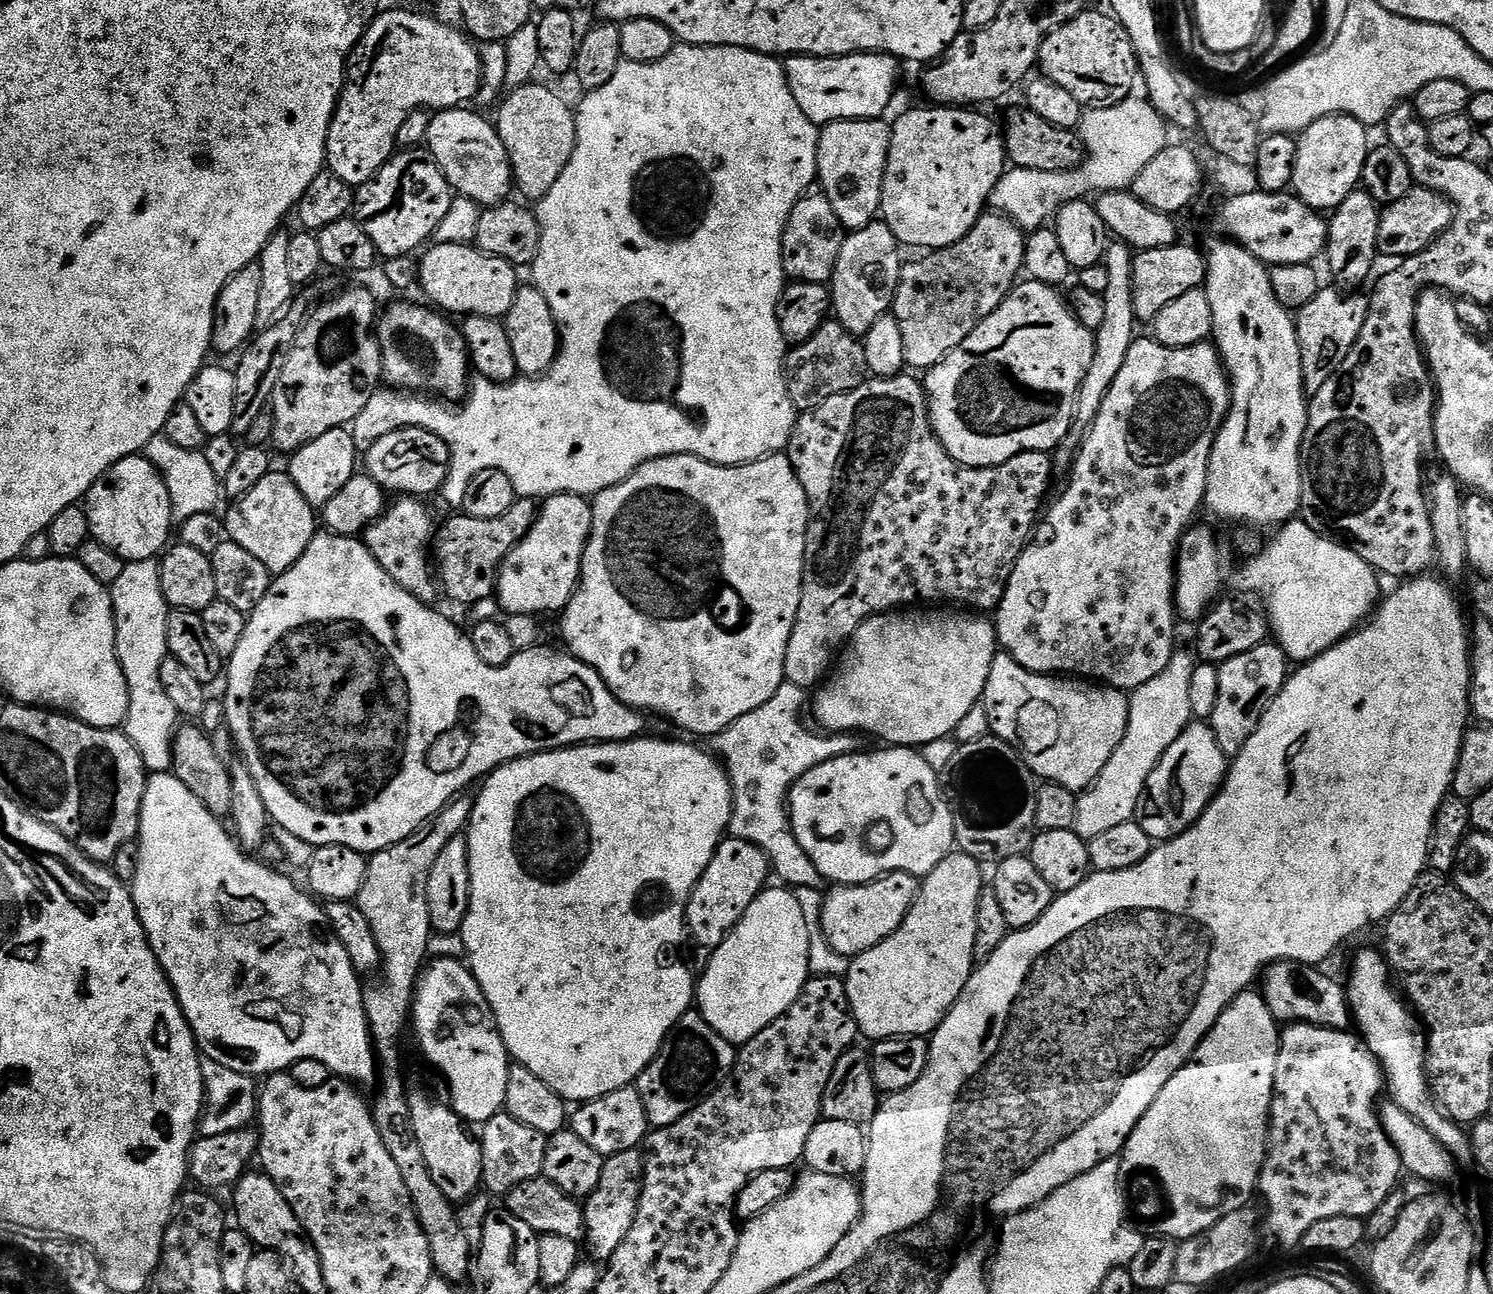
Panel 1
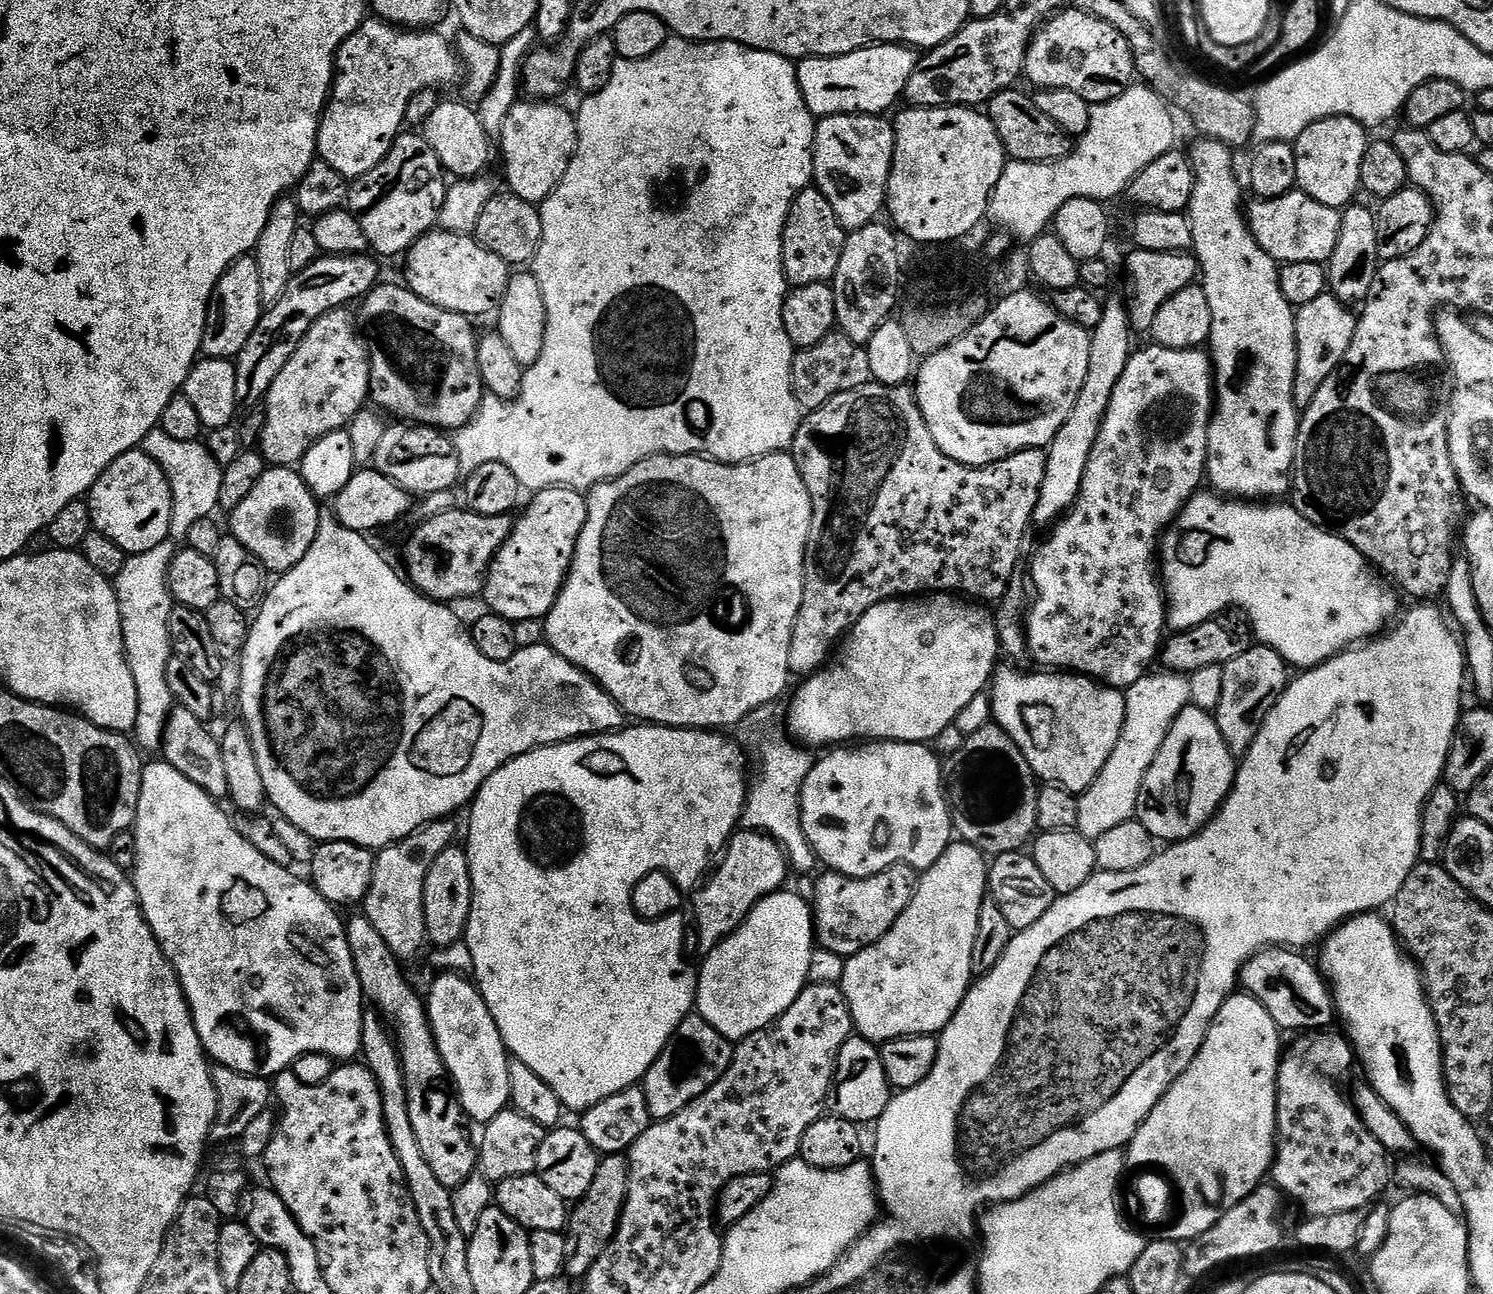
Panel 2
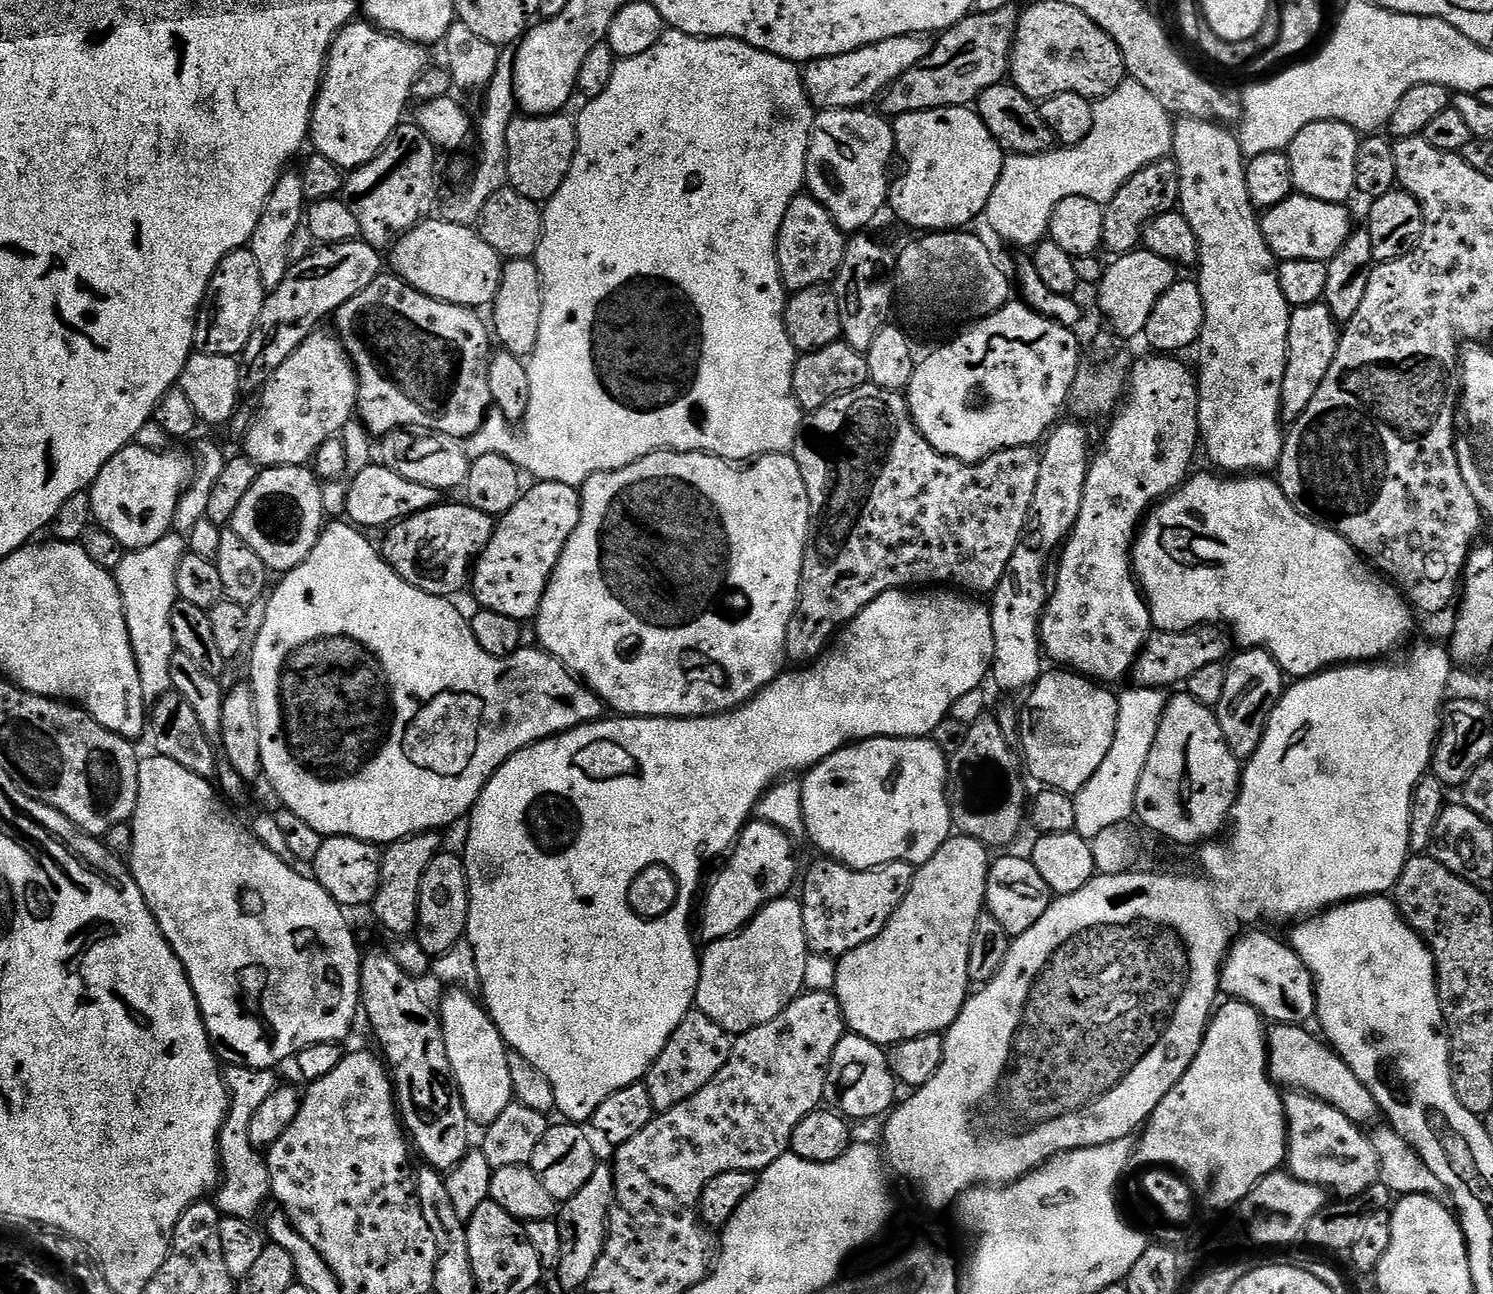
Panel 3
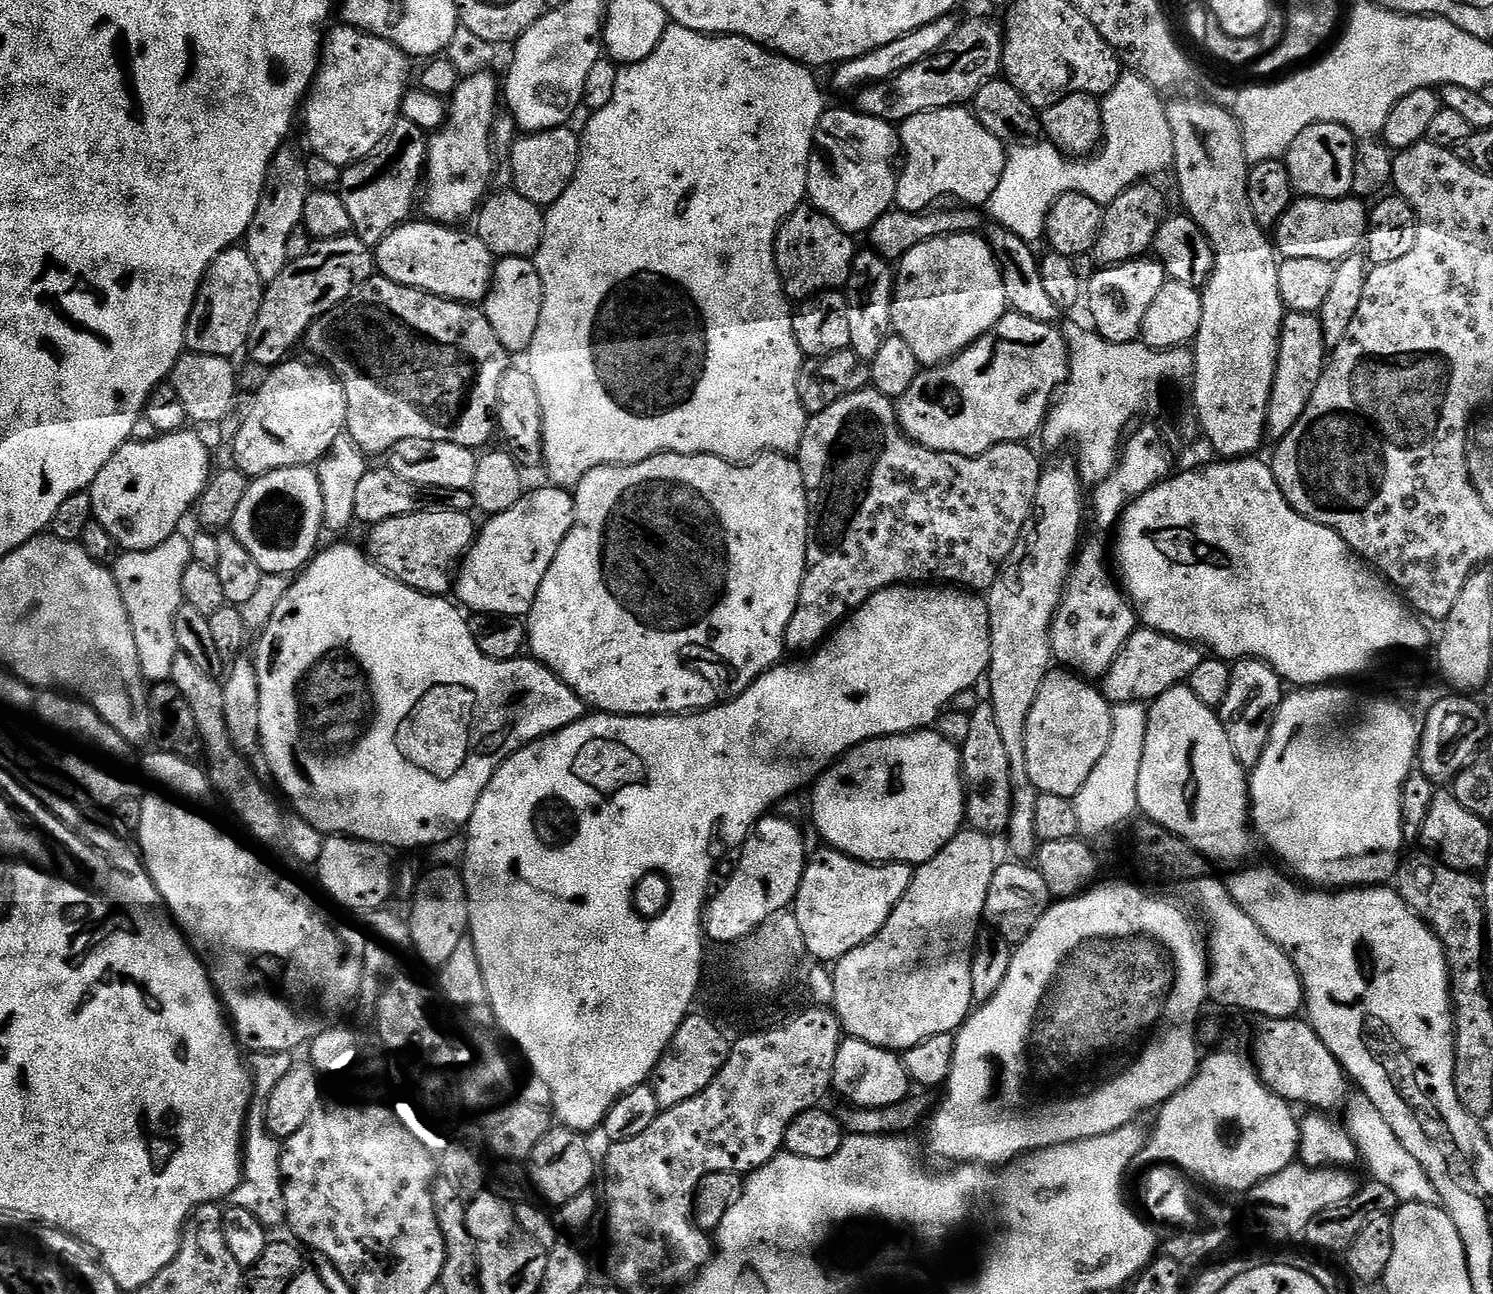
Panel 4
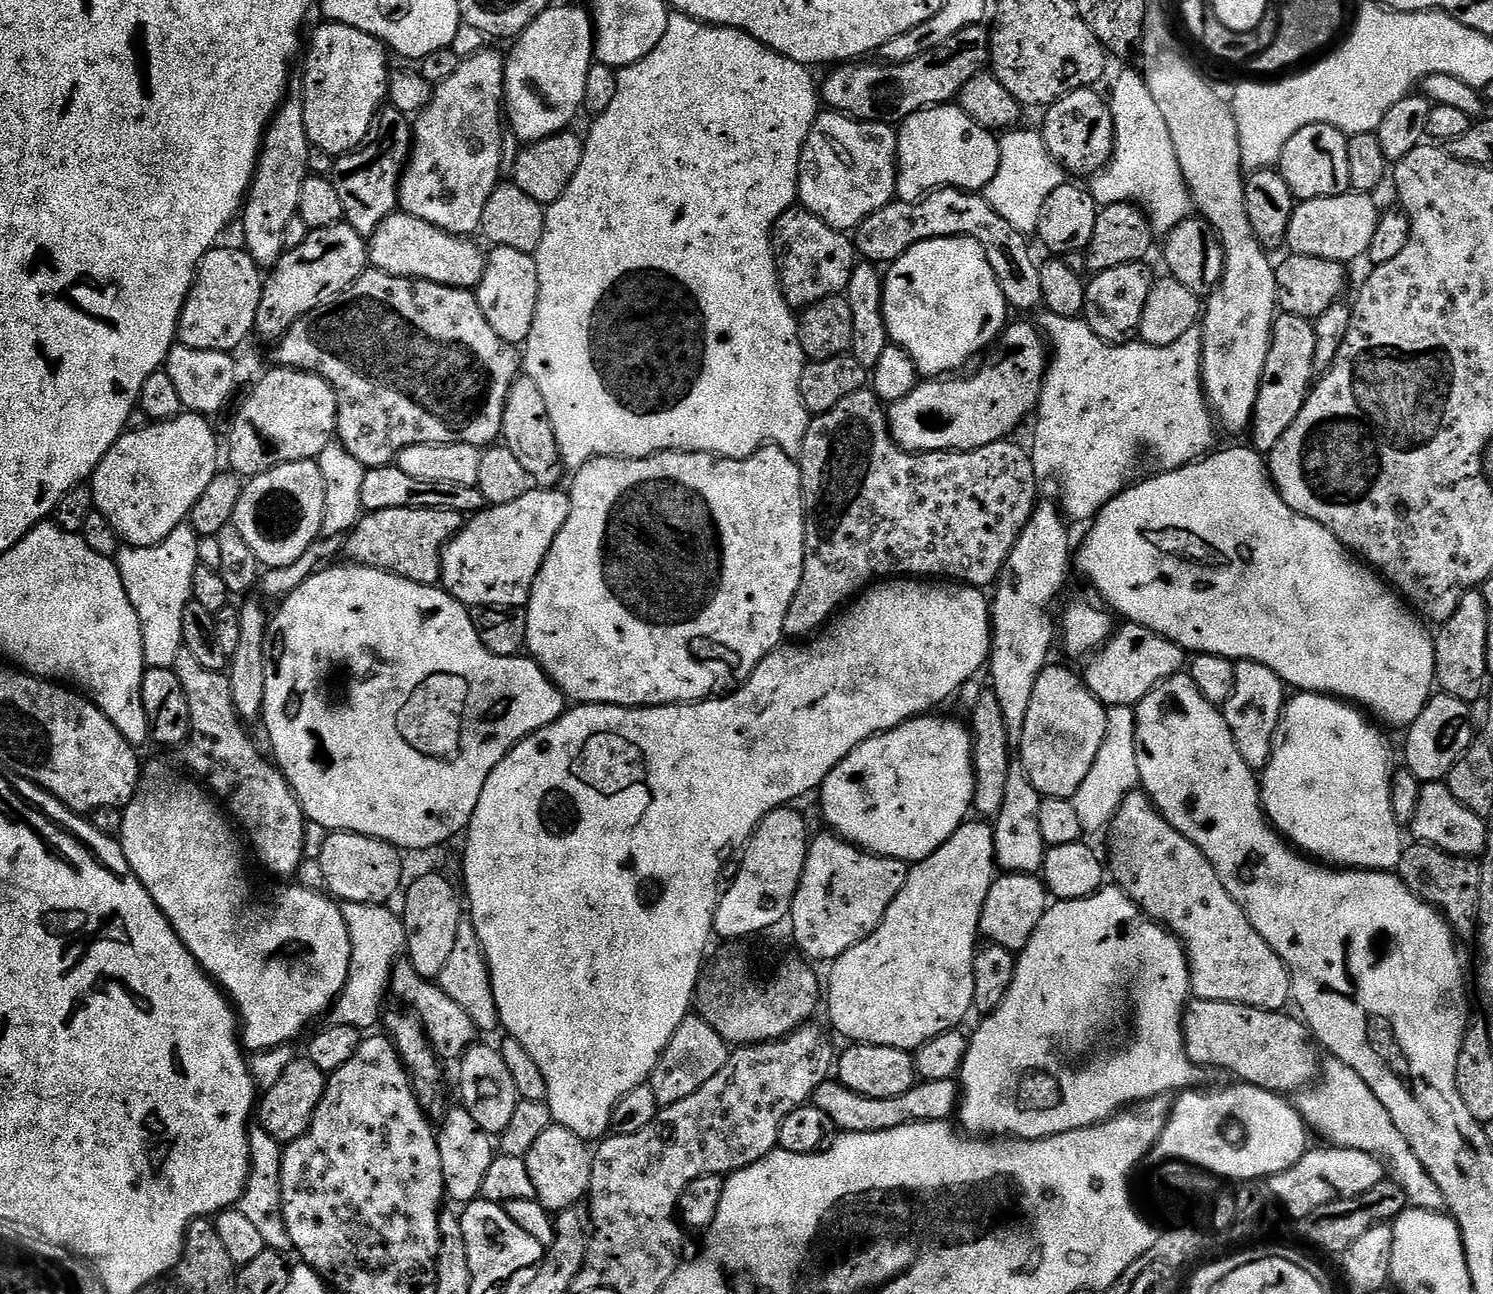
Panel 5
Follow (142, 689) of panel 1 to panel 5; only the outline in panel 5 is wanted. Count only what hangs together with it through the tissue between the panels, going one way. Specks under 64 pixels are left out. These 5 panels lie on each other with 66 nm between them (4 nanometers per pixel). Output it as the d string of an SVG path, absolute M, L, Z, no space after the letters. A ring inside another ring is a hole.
M185 522L154 546L124 546L114 557L122 586L126 586L126 594L130 598L130 606L134 606L142 626L142 646L147 667L175 668L178 654L185 651L184 611L188 604L193 603L194 574L201 567L198 554L200 541L201 537L197 536L191 523Z

